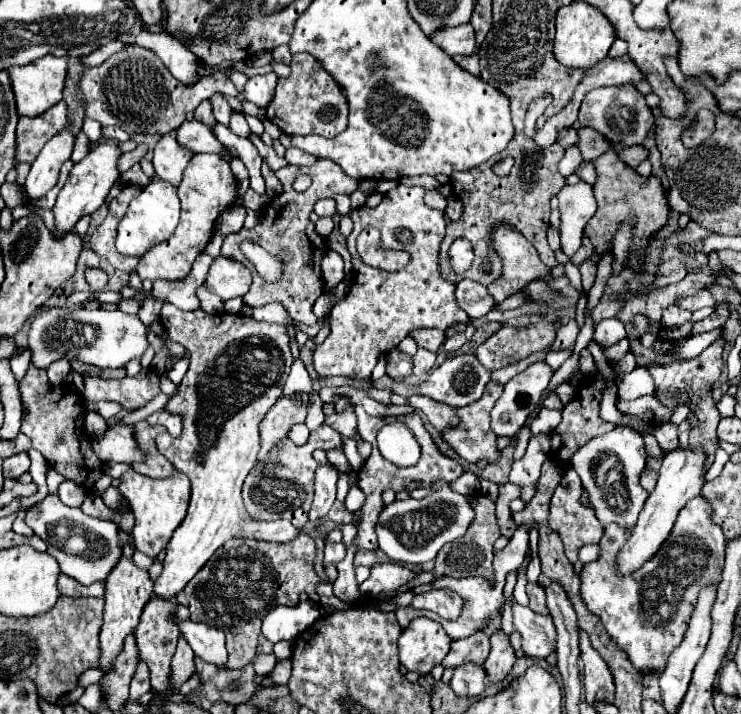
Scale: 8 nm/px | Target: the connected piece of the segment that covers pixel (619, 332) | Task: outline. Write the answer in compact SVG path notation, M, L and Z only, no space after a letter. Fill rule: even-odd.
M604 319L594 327L594 343L602 347L612 347L624 337L626 337L626 329L620 319Z

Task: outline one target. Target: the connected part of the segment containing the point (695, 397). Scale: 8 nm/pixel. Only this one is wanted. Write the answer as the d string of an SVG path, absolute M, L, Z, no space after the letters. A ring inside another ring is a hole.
M714 341L706 351L702 351L702 355L698 355L696 359L690 359L690 361L678 361L678 363L672 363L672 365L664 365L664 367L658 367L658 365L652 365L648 371L650 375L654 377L656 381L656 393L658 393L658 399L670 407L670 409L676 409L680 403L684 405L690 405L692 413L698 417L698 426L694 427L689 433L688 447L694 450L697 447L701 447L706 455L706 462L704 471L707 472L715 460L716 449L718 449L718 441L716 441L716 427L718 427L718 421L720 421L720 413L716 409L716 403L712 401L710 397L710 391L712 391L712 383L720 377L722 373L722 349L724 349L724 341Z

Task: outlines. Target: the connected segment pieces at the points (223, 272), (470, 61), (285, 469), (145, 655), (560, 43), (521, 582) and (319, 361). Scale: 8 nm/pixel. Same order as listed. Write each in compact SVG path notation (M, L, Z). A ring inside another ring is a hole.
M216 257L216 263L212 265L212 271L208 271L208 277L204 281L206 289L216 293L222 301L244 297L250 289L250 283L252 277L248 267L224 257Z
M476 53L474 55L468 55L468 57L462 57L462 55L456 55L452 57L460 67L464 67L468 73L472 75L480 75L480 69L478 69L478 59L476 59Z
M326 423L320 429L312 431L308 441L300 447L296 447L290 439L278 441L276 447L272 447L272 451L268 453L268 461L258 461L244 481L242 497L246 511L260 521L288 519L296 529L304 527L304 523L308 521L308 509L312 505L312 495L314 495L316 461L312 453L316 449L328 451L333 448L342 448L342 437Z
M152 597L146 603L146 607L142 611L142 617L140 617L140 623L138 623L136 631L134 631L138 655L140 655L140 659L150 669L150 685L152 685L152 691L156 691L156 693L172 691L172 683L170 683L170 673L172 673L170 659L174 655L180 631L178 631L178 627L174 623L170 623L170 619L168 619L170 613L176 613L176 601L162 601L162 599Z
M574 1L568 7L560 7L556 13L556 39L554 39L554 57L570 69L590 69L598 61L602 61L608 55L608 49L612 41L616 39L614 27L608 23L608 19L596 11L596 7Z
M520 569L517 575L517 582L514 587L513 596L514 601L523 606L529 605L529 599L525 590L527 582L526 570Z
M398 185L384 195L384 201L370 209L366 205L352 209L350 219L354 221L354 231L346 239L348 251L352 253L354 277L346 299L338 301L330 311L332 333L314 353L314 367L320 377L346 375L358 381L368 381L380 355L392 351L412 327L432 327L448 329L454 323L468 323L466 311L456 305L456 285L440 277L438 251L446 231L444 211L434 211L424 205L422 187ZM362 227L378 227L382 237L380 245L384 249L396 249L410 253L410 261L404 269L386 273L372 269L362 263L356 251L356 237Z

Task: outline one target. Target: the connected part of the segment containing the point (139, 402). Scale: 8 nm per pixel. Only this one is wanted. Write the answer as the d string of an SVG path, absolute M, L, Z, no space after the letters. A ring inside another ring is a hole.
M142 369L138 375L121 380L86 375L84 387L84 399L117 402L125 410L140 409L160 393L160 381L154 369Z

